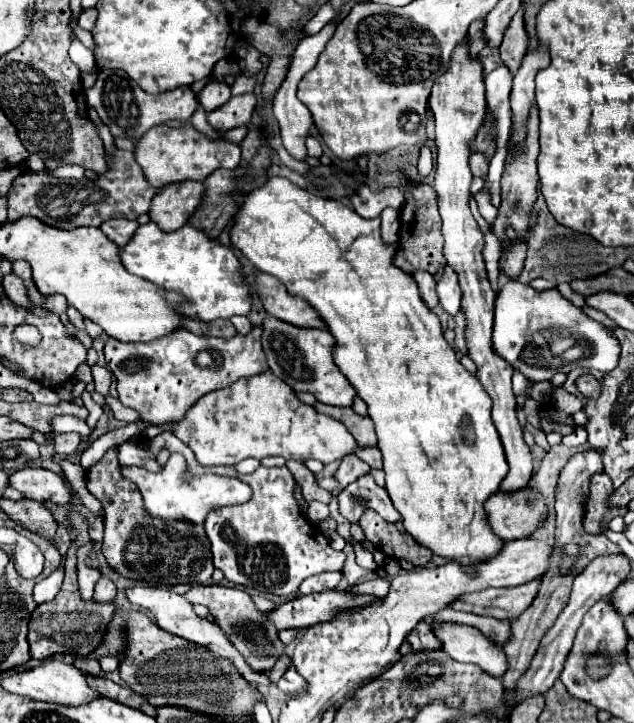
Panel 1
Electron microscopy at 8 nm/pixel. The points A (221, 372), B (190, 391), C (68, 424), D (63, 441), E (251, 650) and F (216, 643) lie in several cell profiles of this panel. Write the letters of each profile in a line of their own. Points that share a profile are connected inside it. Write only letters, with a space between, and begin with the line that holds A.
A B
C
D
E
F

